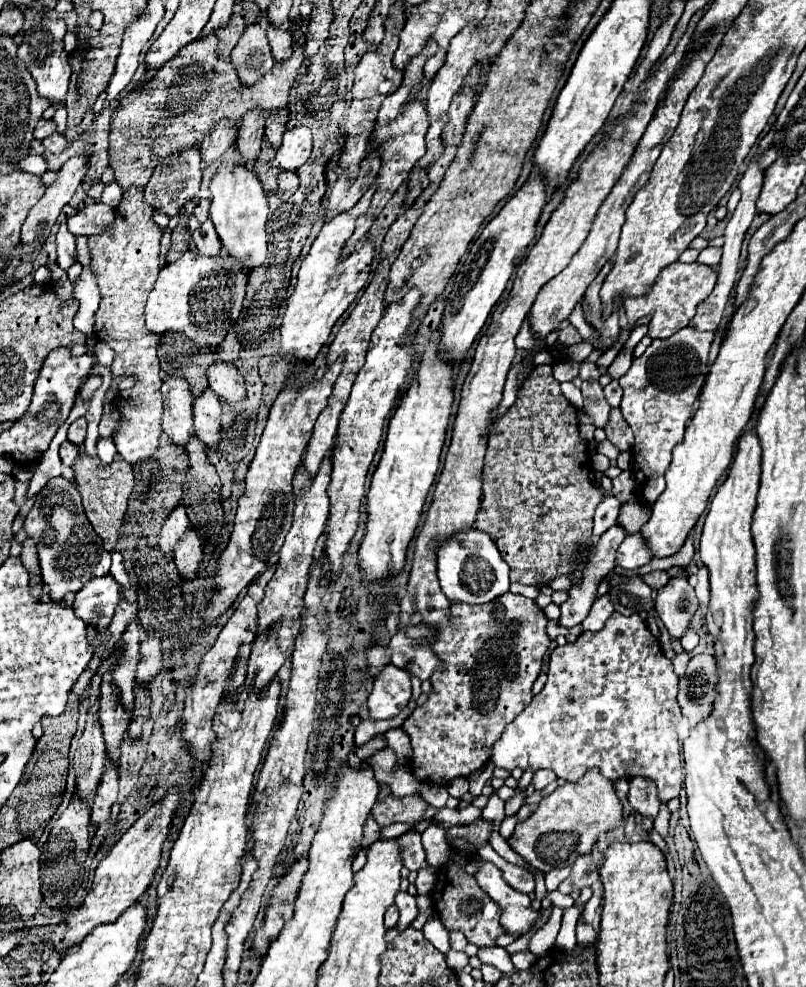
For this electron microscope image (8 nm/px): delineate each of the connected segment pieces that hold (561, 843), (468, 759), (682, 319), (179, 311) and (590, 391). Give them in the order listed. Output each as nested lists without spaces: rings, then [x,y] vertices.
[[[588,771],[588,775],[584,775],[576,783],[564,783],[552,795],[544,797],[538,809],[526,821],[520,821],[516,825],[512,837],[508,839],[508,845],[520,857],[524,857],[526,863],[530,863],[534,869],[548,873],[554,867],[572,867],[576,855],[586,855],[592,849],[592,845],[598,841],[600,833],[606,833],[620,825],[622,825],[622,803],[616,797],[612,781],[604,779],[600,771]]]
[[[508,591],[486,605],[450,605],[450,625],[438,629],[436,643],[432,645],[432,651],[442,661],[430,677],[432,691],[428,701],[416,707],[402,725],[410,735],[412,771],[420,781],[448,785],[452,779],[468,777],[488,763],[492,745],[500,739],[504,727],[532,701],[532,683],[540,675],[548,645],[546,615],[532,599]]]
[[[680,261],[670,263],[656,277],[650,293],[624,301],[624,309],[626,309],[626,317],[628,317],[624,333],[630,335],[632,329],[636,327],[636,323],[638,323],[638,319],[642,319],[642,317],[650,317],[648,335],[652,339],[656,339],[656,337],[664,339],[664,337],[670,337],[670,335],[678,333],[696,315],[696,307],[712,293],[712,287],[716,285],[716,279],[718,279],[718,273],[708,265],[700,265],[700,263],[686,265],[686,263],[680,263]]]
[[[188,249],[180,259],[166,263],[156,279],[156,285],[148,297],[146,303],[146,327],[154,331],[156,335],[164,335],[168,331],[180,331],[188,335],[196,345],[204,347],[210,345],[212,349],[226,337],[228,329],[236,321],[242,309],[242,299],[246,293],[246,283],[248,283],[248,267],[240,263],[238,259],[230,257],[228,253],[220,253],[214,257],[196,253]]]
[[[584,363],[580,369],[582,377],[582,395],[584,395],[584,409],[588,411],[588,417],[594,421],[596,427],[606,425],[608,415],[610,415],[610,405],[604,399],[604,389],[598,383],[600,371],[592,363]]]

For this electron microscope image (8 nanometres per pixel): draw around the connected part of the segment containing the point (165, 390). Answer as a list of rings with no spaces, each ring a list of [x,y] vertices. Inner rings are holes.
[[[168,375],[162,381],[162,397],[162,429],[178,445],[186,445],[192,431],[192,393],[188,381],[178,375]]]

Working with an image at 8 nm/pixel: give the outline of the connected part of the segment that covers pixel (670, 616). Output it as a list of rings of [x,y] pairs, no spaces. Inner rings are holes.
[[[686,575],[672,577],[656,597],[656,613],[666,625],[670,637],[682,639],[690,627],[698,609],[698,599],[694,587],[688,583]]]

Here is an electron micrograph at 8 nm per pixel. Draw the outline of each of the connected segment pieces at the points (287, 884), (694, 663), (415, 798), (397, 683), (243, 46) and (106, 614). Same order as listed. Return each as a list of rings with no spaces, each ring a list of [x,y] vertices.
[[[308,855],[298,857],[298,861],[286,871],[286,875],[270,891],[270,903],[266,907],[264,925],[254,933],[254,939],[252,939],[256,957],[260,957],[260,959],[266,957],[270,943],[280,935],[284,923],[288,919],[292,919],[294,901],[298,897],[302,875],[306,871],[308,871]]]
[[[696,655],[690,659],[686,677],[680,679],[678,703],[682,715],[688,717],[690,725],[708,717],[712,703],[716,699],[716,663],[712,655]]]
[[[386,795],[384,799],[378,799],[372,807],[372,817],[380,827],[386,827],[390,823],[408,823],[414,827],[416,823],[424,821],[424,811],[428,809],[428,803],[420,795]]]
[[[388,665],[374,681],[374,689],[368,697],[368,709],[372,719],[392,719],[408,705],[412,685],[408,673],[394,665]]]
[[[252,23],[244,29],[244,35],[232,49],[232,65],[236,67],[244,85],[256,83],[268,69],[272,69],[274,57],[266,31],[260,23]]]
[[[112,575],[88,581],[74,599],[74,611],[96,629],[106,629],[120,601],[120,585]]]

